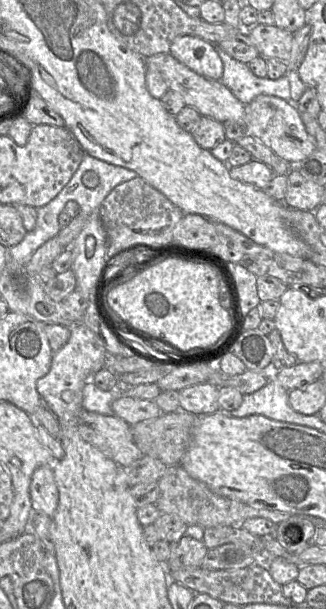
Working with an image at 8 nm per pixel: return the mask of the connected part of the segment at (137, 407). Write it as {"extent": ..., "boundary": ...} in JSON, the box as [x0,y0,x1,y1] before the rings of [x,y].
{"extent":[112,393,162,426],"boundary":[[[121,393],[112,403],[112,413],[130,426],[162,414],[154,400],[143,400]]]}

